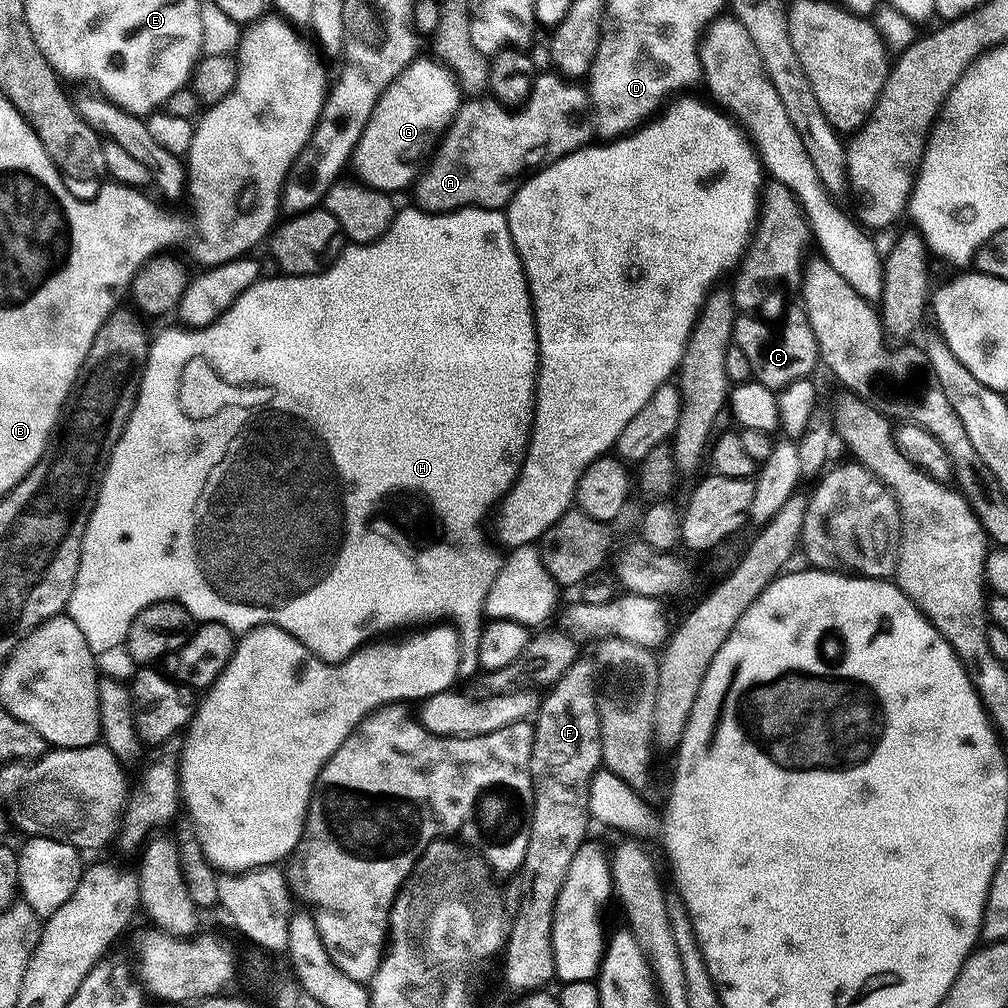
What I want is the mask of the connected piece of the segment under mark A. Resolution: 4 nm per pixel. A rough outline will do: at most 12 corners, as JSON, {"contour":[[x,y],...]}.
{"contour":[[537,75],[468,98],[414,185],[421,212],[507,209],[593,139],[590,92]]}

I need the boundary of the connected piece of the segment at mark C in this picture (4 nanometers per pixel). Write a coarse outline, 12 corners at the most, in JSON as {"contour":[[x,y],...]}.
{"contour":[[803,307],[781,324],[736,321],[755,383],[815,377],[818,339]]}

